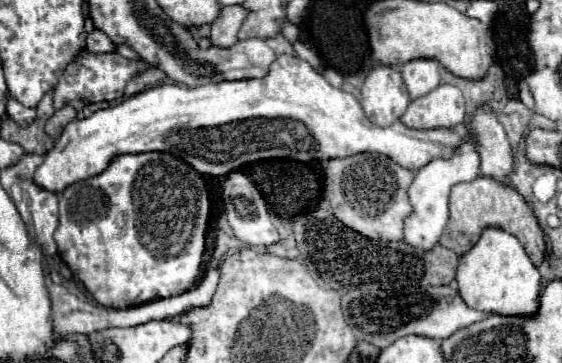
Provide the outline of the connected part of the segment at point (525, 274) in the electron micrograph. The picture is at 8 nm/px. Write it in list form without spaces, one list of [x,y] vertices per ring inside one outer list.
[[[485,227],[475,245],[459,257],[457,287],[465,303],[477,311],[499,315],[535,315],[541,293],[541,275],[525,249],[511,233],[499,227]]]

